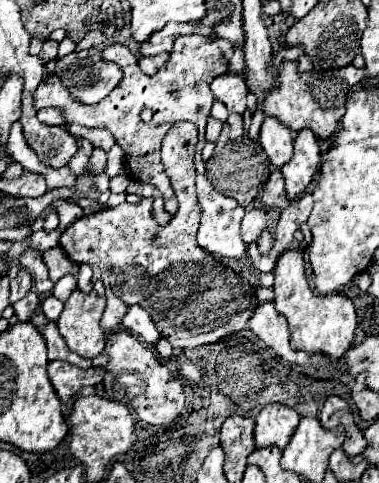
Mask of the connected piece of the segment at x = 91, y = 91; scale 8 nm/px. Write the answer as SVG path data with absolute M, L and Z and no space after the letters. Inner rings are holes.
M100 49L70 53L58 59L56 69L46 77L51 75L58 75L76 99L90 105L102 101L120 81L120 69L108 65L100 57Z

